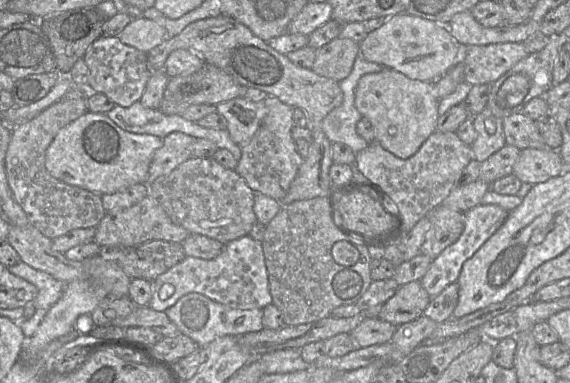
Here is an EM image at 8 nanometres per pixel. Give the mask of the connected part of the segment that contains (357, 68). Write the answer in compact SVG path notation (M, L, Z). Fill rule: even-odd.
M359 53L350 74L339 82L343 93L340 106L333 109L323 120L322 129L331 143L342 143L357 153L367 147L368 143L356 132L356 124L362 115L355 107L355 89L359 79L369 73L380 72L382 65L366 61Z

